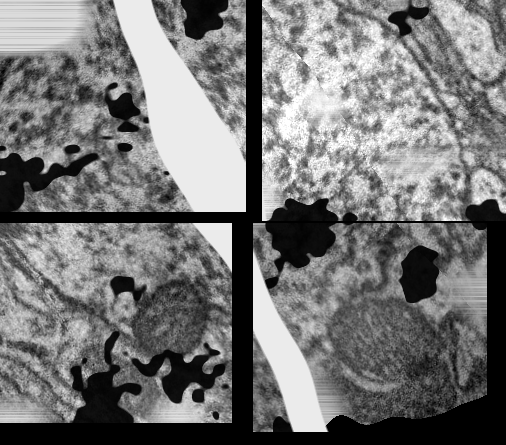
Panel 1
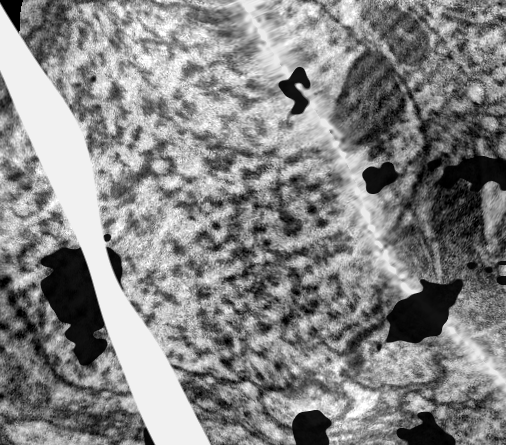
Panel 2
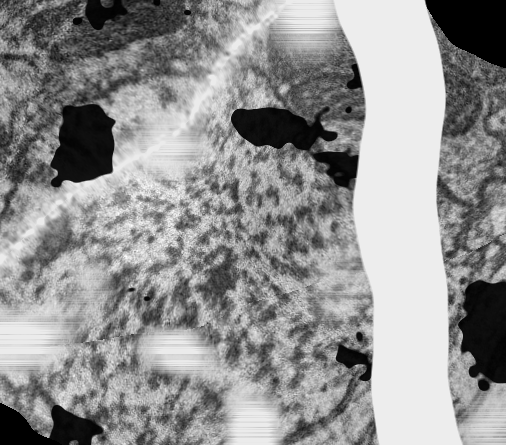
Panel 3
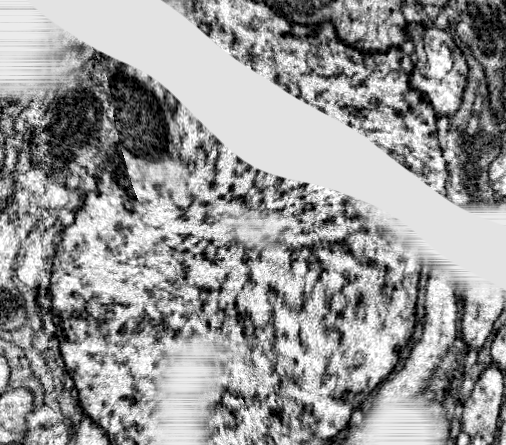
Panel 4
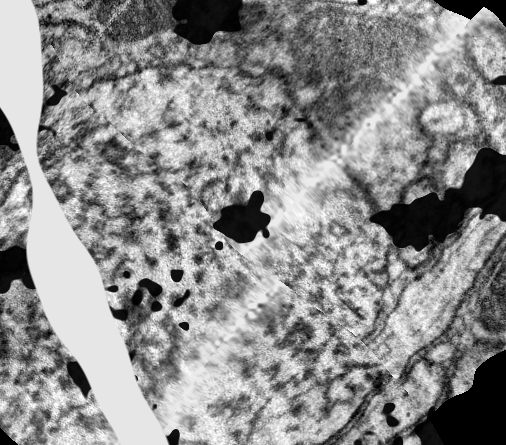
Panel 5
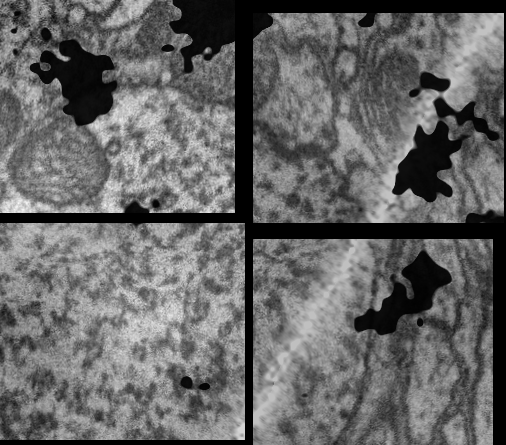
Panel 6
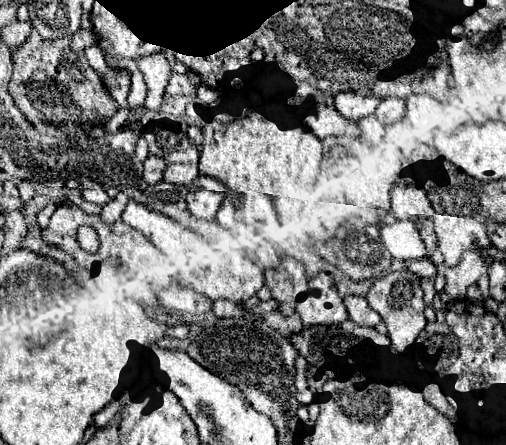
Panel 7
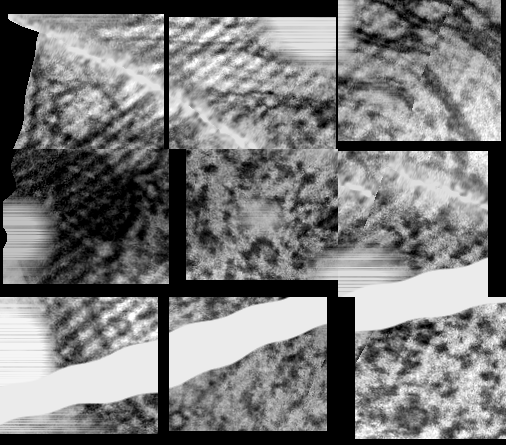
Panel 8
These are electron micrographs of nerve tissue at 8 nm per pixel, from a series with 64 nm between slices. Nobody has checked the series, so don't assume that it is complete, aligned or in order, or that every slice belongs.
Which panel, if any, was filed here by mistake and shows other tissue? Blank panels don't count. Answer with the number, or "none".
7

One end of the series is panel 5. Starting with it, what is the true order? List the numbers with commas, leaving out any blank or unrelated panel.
5, 3, 8, 4, 1, 2, 6

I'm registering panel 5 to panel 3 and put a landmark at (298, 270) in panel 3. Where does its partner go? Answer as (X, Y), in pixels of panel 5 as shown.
(320, 273)

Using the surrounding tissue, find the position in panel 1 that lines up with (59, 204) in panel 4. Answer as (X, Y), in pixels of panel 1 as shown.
(79, 321)

